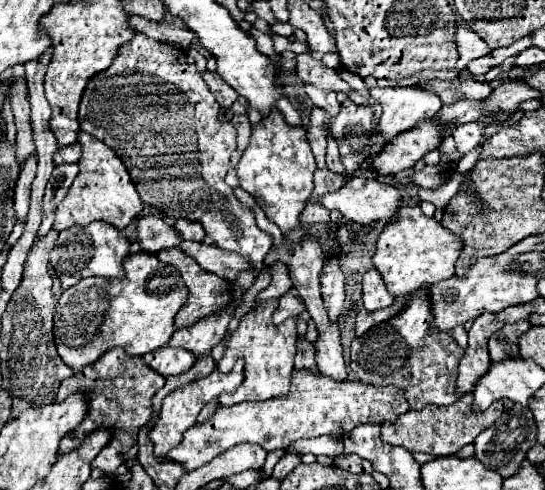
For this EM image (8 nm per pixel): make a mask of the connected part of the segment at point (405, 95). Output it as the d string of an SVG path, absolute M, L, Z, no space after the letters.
M369 87L371 97L381 105L379 137L389 143L413 129L419 121L433 117L441 109L441 99L421 87Z

